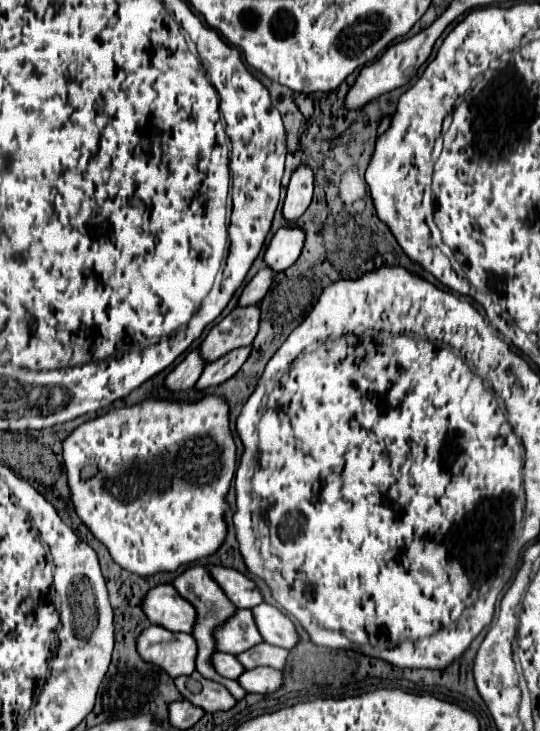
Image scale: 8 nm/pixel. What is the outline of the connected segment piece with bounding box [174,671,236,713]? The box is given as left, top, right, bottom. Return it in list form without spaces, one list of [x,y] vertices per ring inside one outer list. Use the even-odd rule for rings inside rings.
[[[198,671],[192,675],[182,675],[174,679],[176,689],[182,693],[182,697],[196,707],[214,713],[214,711],[228,711],[234,707],[236,699],[228,693],[228,689],[220,683],[204,679]]]

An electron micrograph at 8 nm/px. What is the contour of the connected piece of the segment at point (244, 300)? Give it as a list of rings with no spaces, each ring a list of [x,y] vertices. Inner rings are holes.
[[[260,269],[260,271],[252,277],[252,281],[244,287],[244,291],[242,291],[240,299],[238,299],[238,307],[248,307],[248,305],[260,303],[260,299],[266,295],[266,291],[268,291],[268,287],[270,287],[270,283],[272,283],[272,277],[274,277],[272,271]]]

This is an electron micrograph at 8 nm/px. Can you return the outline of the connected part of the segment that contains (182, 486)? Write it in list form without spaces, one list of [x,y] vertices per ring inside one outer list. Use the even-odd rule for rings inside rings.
[[[206,395],[204,399],[196,401],[196,403],[170,403],[170,401],[144,401],[140,405],[134,407],[124,407],[124,409],[116,409],[110,411],[98,419],[92,419],[84,425],[80,425],[66,441],[64,441],[64,469],[68,475],[68,485],[72,491],[72,501],[76,507],[78,517],[90,527],[90,531],[96,535],[98,541],[102,541],[112,559],[132,571],[138,573],[142,577],[154,575],[156,571],[176,571],[180,565],[202,559],[210,553],[214,553],[224,537],[226,537],[226,523],[224,523],[224,511],[226,511],[226,503],[224,503],[224,495],[228,493],[230,481],[234,477],[236,471],[236,445],[232,441],[230,429],[228,429],[228,405],[222,397],[214,397],[214,395]],[[184,447],[184,465],[178,463],[178,469],[174,467],[174,459],[180,453],[180,449]]]

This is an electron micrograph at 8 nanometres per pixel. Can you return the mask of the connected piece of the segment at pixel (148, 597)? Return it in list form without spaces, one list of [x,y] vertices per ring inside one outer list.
[[[156,585],[142,599],[142,611],[150,623],[162,625],[168,631],[190,633],[196,611],[184,601],[172,585]]]

